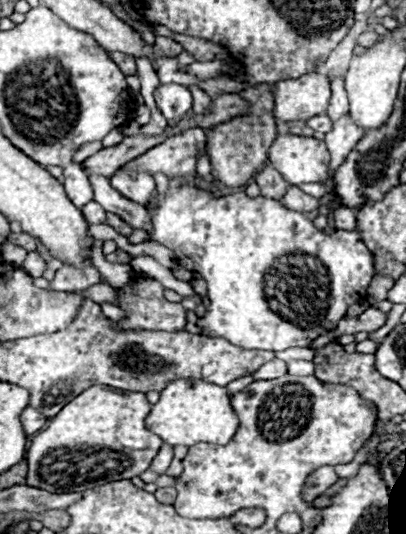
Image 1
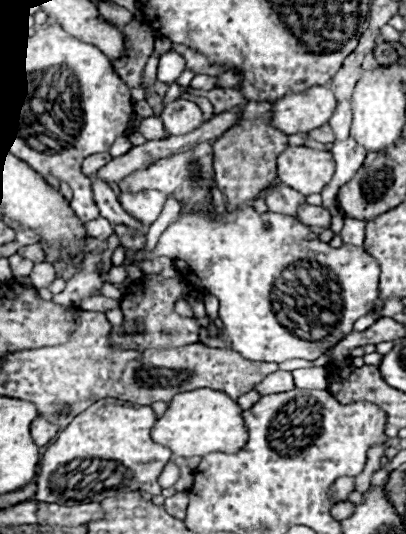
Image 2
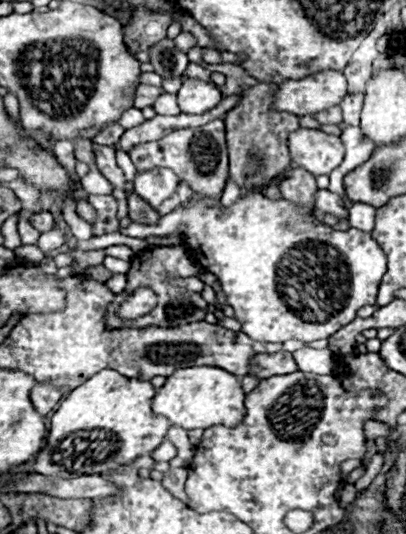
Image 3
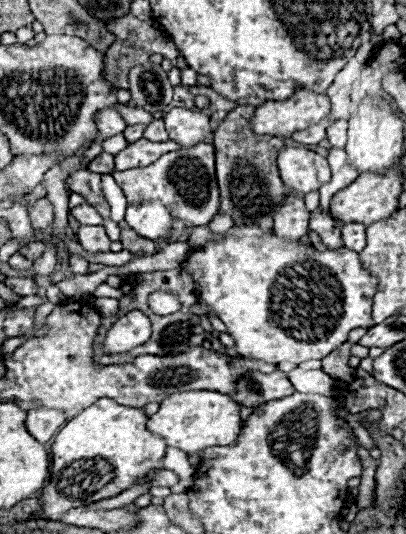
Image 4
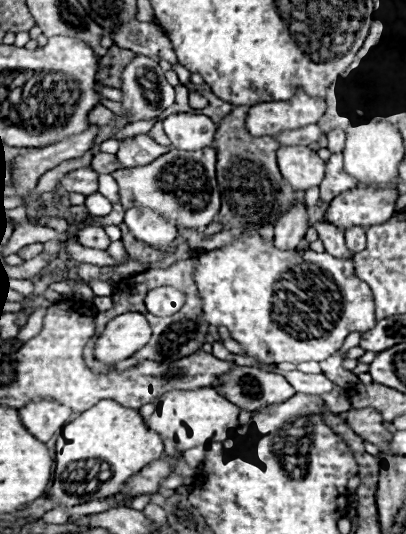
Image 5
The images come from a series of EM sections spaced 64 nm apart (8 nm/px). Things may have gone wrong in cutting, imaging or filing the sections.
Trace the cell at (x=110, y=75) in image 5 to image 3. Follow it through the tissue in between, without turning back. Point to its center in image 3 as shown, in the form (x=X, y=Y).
(x=146, y=29)

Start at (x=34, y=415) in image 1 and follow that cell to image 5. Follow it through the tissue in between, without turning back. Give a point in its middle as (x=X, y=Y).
(x=43, y=417)

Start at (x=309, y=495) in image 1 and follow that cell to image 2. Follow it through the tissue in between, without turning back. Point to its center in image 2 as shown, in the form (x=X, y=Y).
(x=342, y=489)

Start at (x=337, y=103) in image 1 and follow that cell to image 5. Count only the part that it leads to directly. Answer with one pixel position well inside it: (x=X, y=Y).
(x=336, y=138)

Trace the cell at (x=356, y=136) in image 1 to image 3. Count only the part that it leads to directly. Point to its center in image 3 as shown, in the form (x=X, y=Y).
(x=358, y=148)

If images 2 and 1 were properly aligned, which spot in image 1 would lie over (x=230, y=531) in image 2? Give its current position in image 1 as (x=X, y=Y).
(x=219, y=519)

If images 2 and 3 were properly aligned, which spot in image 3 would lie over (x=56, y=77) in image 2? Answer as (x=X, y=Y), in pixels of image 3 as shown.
(x=72, y=48)

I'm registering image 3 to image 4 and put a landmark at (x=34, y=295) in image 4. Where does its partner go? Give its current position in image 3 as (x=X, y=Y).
(x=41, y=265)

